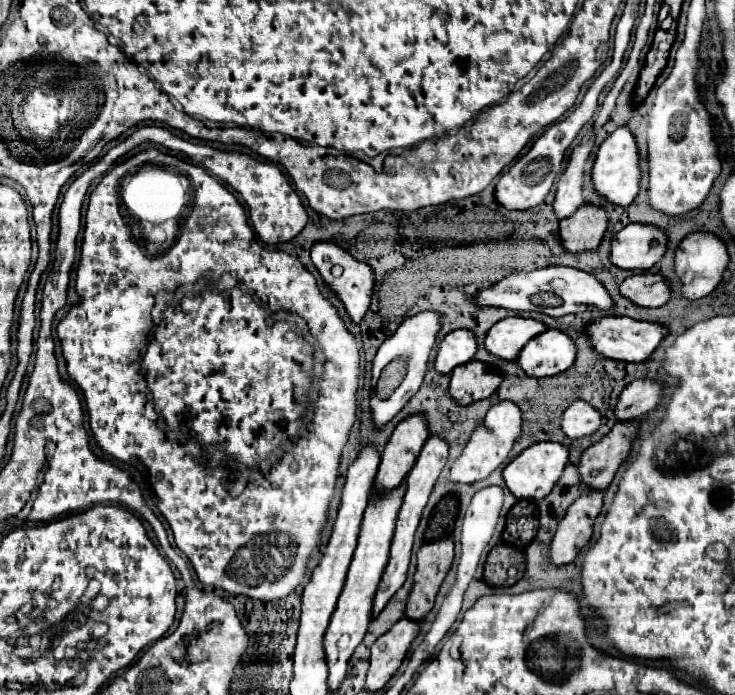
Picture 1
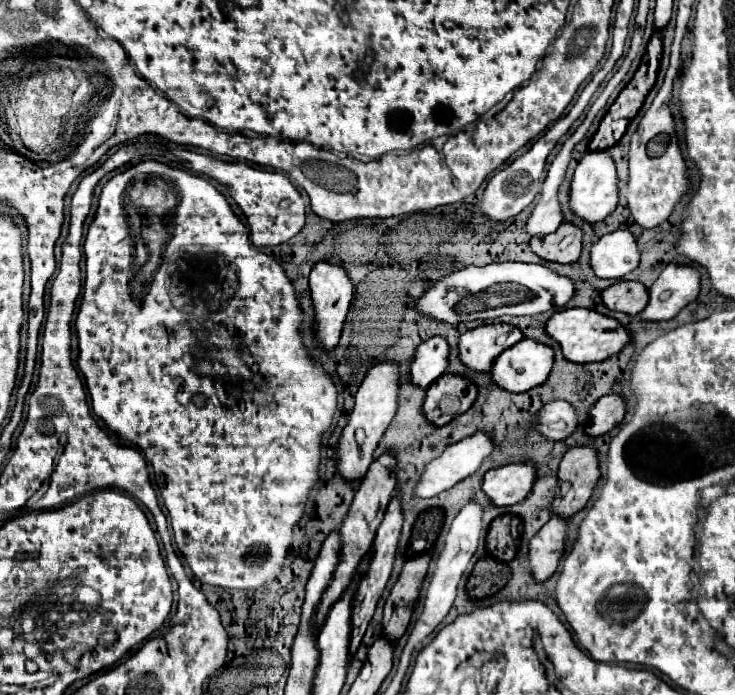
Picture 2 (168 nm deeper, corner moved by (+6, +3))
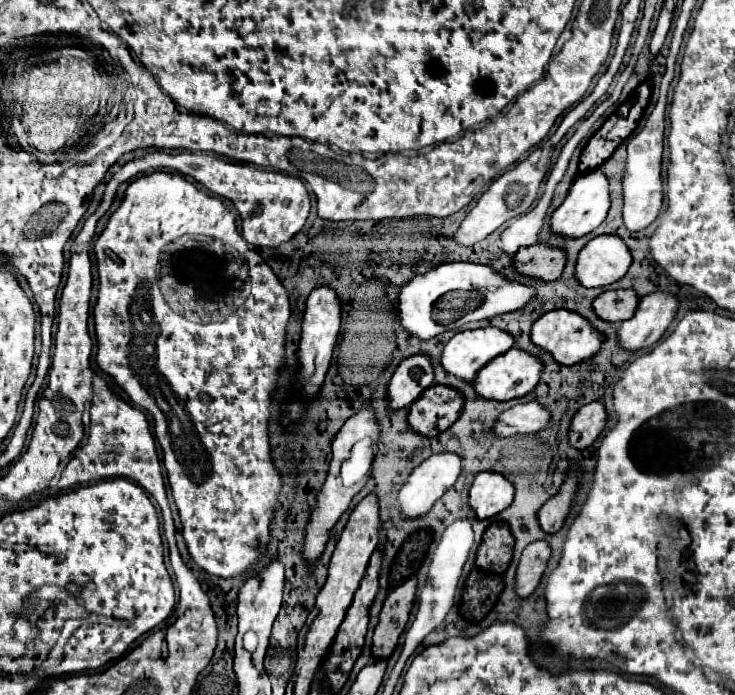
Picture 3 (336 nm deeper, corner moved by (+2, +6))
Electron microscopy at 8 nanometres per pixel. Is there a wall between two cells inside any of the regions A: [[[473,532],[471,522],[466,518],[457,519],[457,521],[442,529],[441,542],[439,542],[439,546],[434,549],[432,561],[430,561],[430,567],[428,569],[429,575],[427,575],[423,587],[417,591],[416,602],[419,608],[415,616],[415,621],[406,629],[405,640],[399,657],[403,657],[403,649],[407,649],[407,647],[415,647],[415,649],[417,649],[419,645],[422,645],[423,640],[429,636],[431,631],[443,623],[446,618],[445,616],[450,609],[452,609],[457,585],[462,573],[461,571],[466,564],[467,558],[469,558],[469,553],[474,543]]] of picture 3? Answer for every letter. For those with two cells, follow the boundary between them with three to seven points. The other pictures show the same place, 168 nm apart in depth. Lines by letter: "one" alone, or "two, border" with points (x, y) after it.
A: one

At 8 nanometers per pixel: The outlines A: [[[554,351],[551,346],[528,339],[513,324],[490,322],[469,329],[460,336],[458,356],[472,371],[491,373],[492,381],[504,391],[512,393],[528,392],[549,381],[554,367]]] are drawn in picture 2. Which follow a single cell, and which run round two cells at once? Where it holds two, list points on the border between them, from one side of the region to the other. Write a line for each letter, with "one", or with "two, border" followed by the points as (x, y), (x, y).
A: two, border (525, 338), (507, 347), (494, 360), (490, 371)

